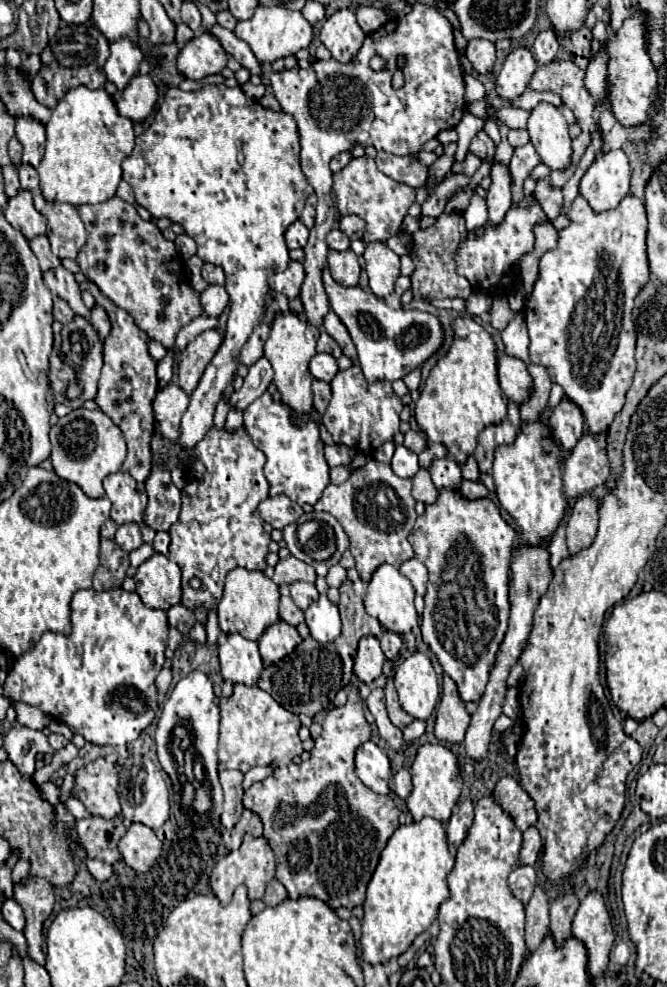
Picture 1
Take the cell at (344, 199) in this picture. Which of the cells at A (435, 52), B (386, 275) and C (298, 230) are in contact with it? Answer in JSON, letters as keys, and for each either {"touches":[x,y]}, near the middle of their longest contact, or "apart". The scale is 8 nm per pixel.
{"A":{"touches":[332,195]},"B":{"touches":[378,240]},"C":"apart"}

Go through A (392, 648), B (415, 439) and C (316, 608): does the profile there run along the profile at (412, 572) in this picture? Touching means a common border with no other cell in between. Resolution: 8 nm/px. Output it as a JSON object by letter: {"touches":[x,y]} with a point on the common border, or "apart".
{"A":"apart","B":"apart","C":"apart"}

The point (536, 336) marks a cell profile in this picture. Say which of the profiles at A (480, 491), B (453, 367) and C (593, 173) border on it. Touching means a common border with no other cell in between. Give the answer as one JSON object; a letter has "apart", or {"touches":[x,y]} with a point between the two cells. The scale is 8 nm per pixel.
{"A":"apart","B":"apart","C":{"touches":[601,211]}}

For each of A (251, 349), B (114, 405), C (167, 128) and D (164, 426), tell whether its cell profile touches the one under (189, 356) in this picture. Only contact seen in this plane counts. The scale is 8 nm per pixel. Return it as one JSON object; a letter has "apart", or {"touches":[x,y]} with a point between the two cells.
{"A":"apart","B":"apart","C":{"touches":[207,364]},"D":{"touches":[181,387]}}

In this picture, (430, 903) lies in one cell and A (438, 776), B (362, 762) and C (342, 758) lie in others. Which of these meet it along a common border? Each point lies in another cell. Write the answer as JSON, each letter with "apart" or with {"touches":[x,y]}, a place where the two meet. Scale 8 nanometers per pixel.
{"A":{"touches":[428,816]},"B":"apart","C":{"touches":[378,863]}}

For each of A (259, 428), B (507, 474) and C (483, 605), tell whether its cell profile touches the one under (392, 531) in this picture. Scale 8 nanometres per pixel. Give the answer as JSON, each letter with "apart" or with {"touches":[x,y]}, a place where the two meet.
{"A":{"touches":[322,495]},"B":"apart","C":{"touches":[409,534]}}

